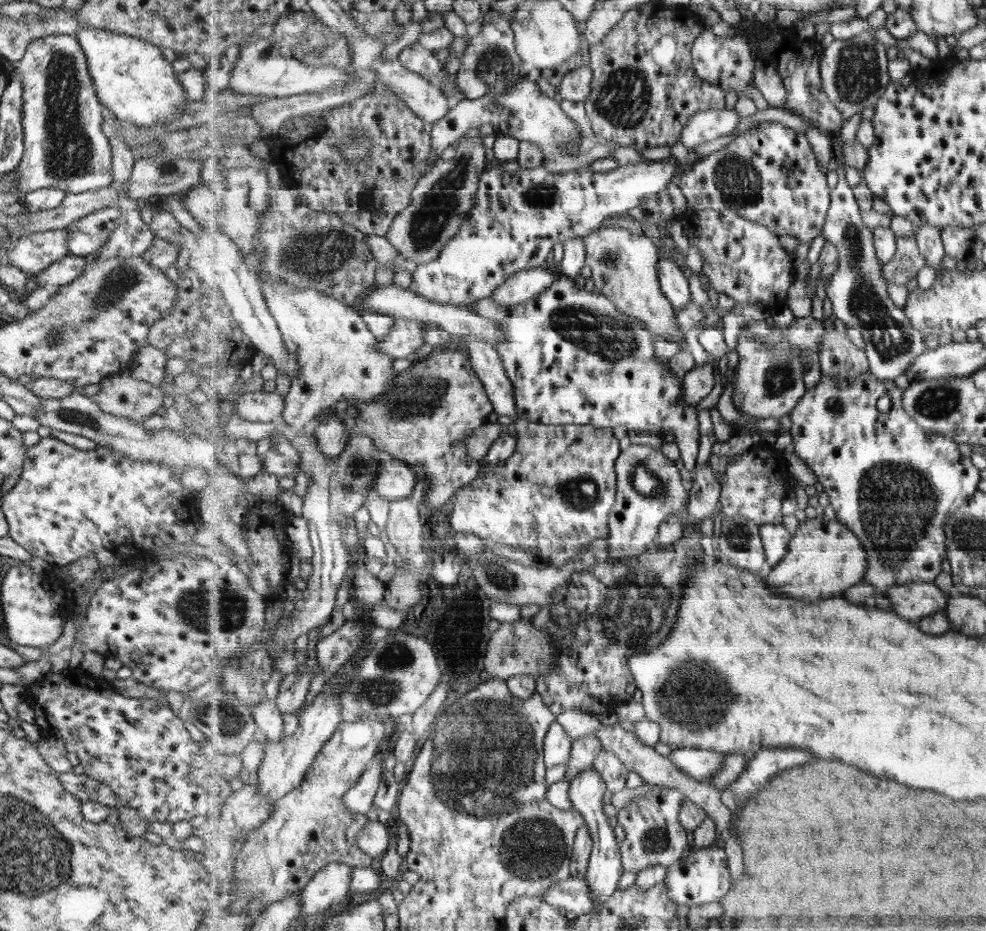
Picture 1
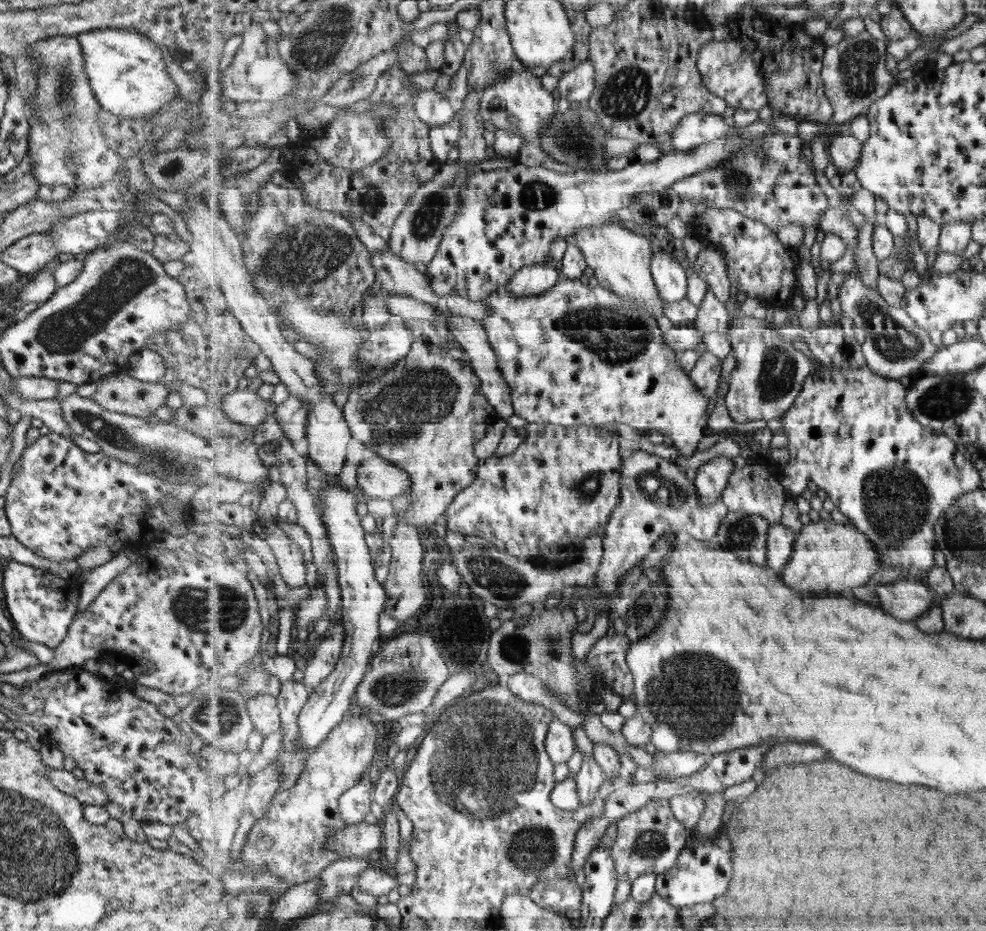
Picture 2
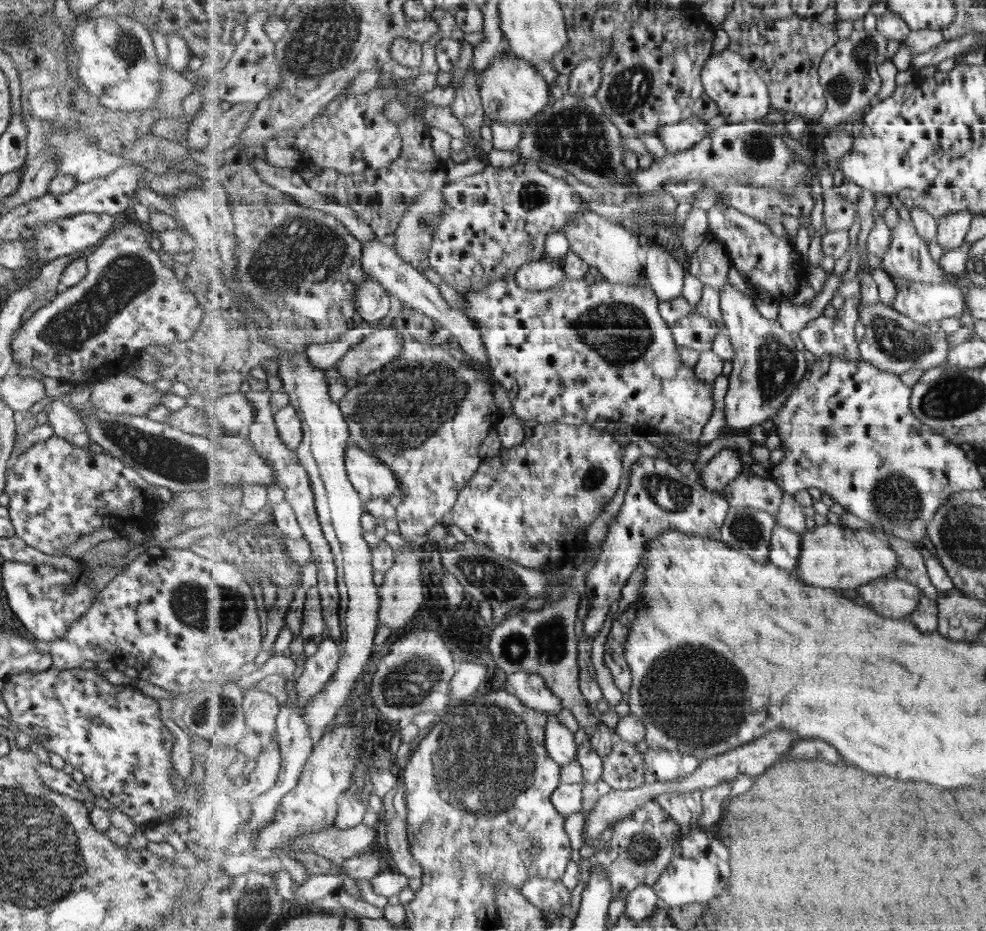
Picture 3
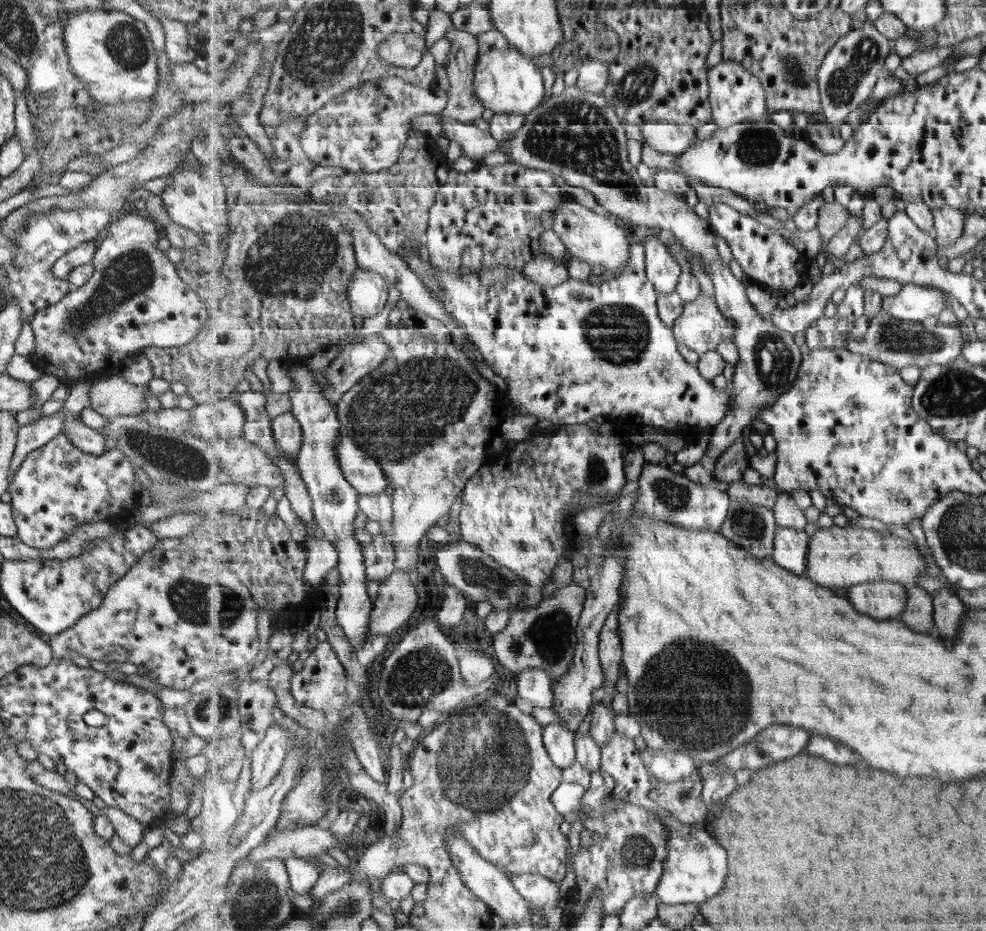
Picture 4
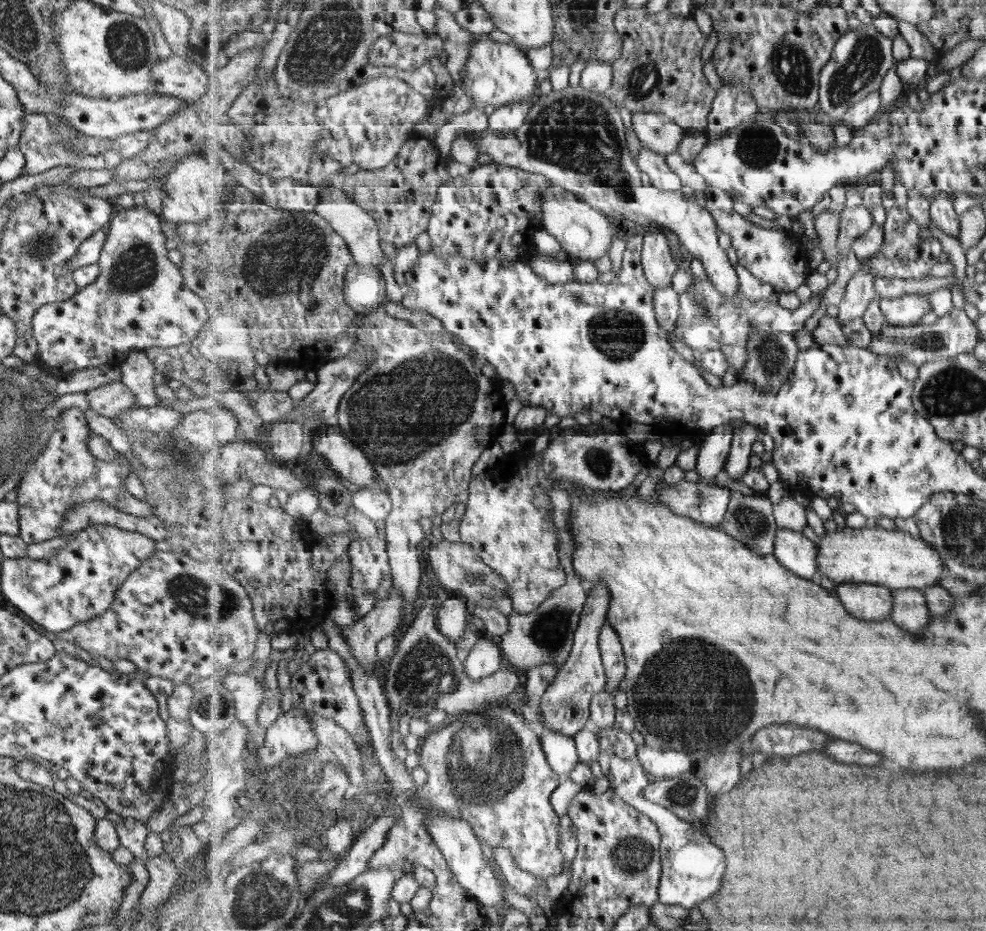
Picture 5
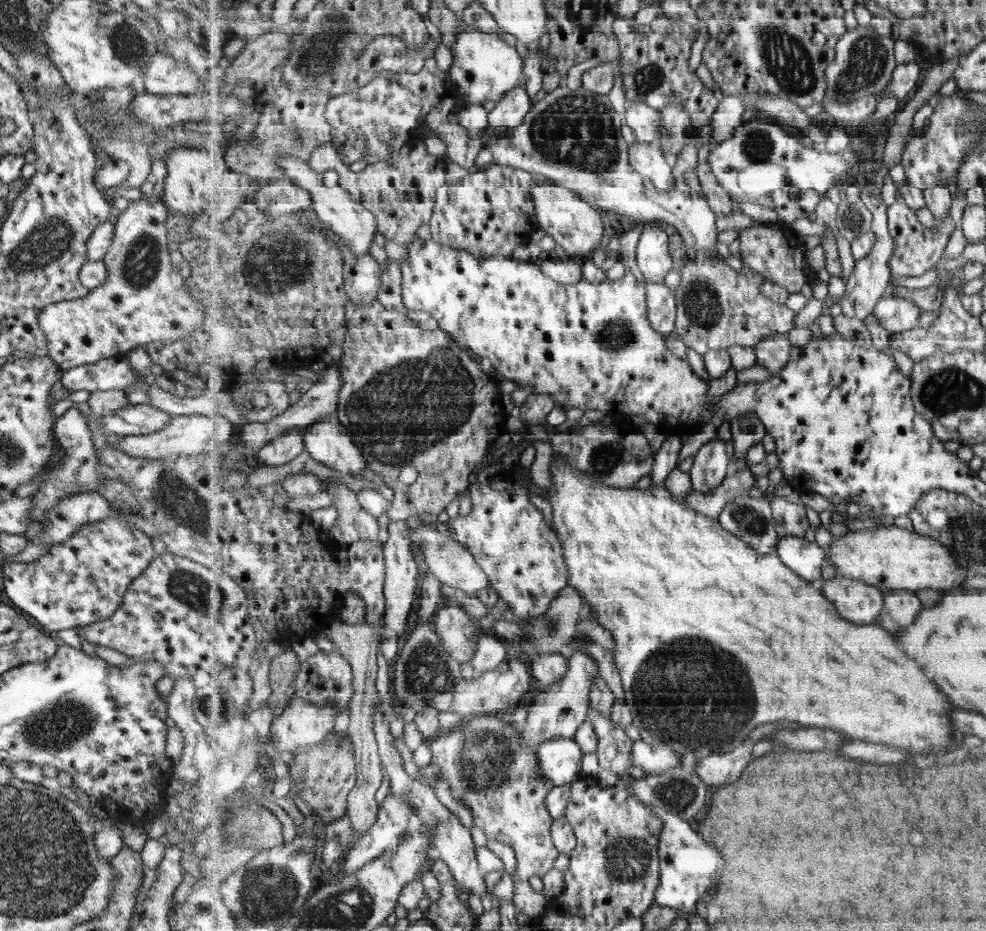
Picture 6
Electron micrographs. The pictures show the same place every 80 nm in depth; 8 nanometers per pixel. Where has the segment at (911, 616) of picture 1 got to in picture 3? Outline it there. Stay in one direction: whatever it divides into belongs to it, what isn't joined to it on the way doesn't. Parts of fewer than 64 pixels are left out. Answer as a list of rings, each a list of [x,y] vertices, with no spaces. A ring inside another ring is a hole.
[[[896,577],[875,580],[857,591],[861,595],[860,604],[881,612],[889,618],[911,616],[921,602],[922,592],[907,580]]]

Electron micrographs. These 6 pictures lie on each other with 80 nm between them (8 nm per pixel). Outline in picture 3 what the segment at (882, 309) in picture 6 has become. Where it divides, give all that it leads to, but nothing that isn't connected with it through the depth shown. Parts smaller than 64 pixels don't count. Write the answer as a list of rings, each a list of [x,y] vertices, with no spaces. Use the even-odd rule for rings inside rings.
[[[910,281],[898,289],[891,308],[928,328],[932,322],[939,324],[945,318],[960,319],[967,309],[967,296],[955,282],[927,284]]]

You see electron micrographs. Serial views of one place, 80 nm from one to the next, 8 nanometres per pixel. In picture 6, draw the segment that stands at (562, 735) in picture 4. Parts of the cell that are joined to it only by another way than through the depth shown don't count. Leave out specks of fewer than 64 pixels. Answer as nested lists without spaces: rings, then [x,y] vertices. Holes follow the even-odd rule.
[[[557,738],[543,742],[537,752],[539,769],[549,777],[551,786],[565,786],[578,780],[581,774],[583,750],[575,739]]]

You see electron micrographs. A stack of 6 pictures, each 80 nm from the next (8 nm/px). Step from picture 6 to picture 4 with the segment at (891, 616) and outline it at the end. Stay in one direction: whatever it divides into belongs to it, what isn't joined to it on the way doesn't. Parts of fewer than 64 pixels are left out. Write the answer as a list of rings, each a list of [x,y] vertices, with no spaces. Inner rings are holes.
[[[922,587],[909,588],[908,606],[901,614],[901,620],[909,624],[909,628],[917,628],[917,632],[936,630],[934,619],[934,598]]]

